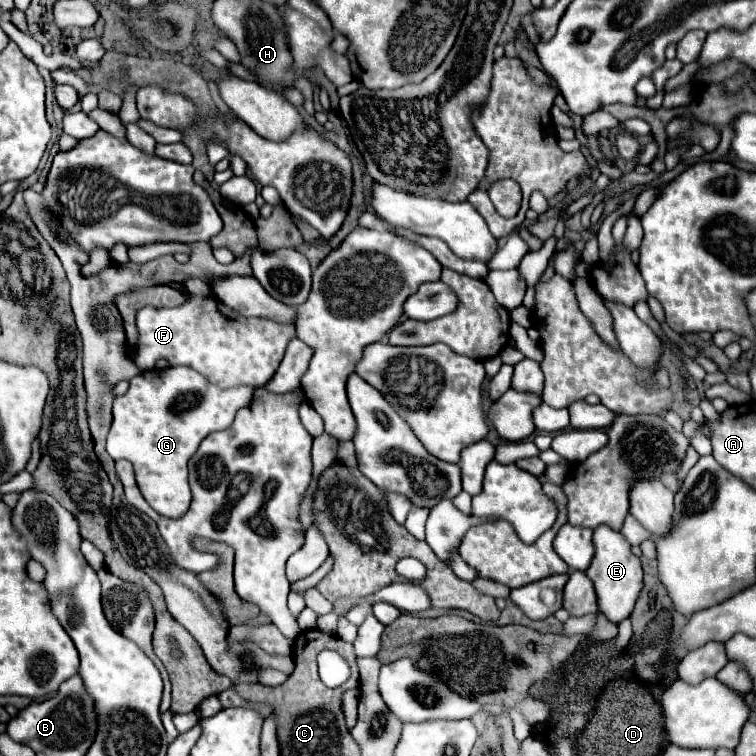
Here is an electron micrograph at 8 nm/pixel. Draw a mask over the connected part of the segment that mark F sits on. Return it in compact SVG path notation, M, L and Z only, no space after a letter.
M169 282L169 286L187 296L185 304L177 308L145 306L137 312L139 340L135 364L143 372L153 370L155 362L163 358L169 362L169 366L191 366L221 388L243 384L259 388L273 378L273 372L277 372L289 340L297 336L295 324L245 318L213 296L197 296L187 292L185 284L181 282Z

